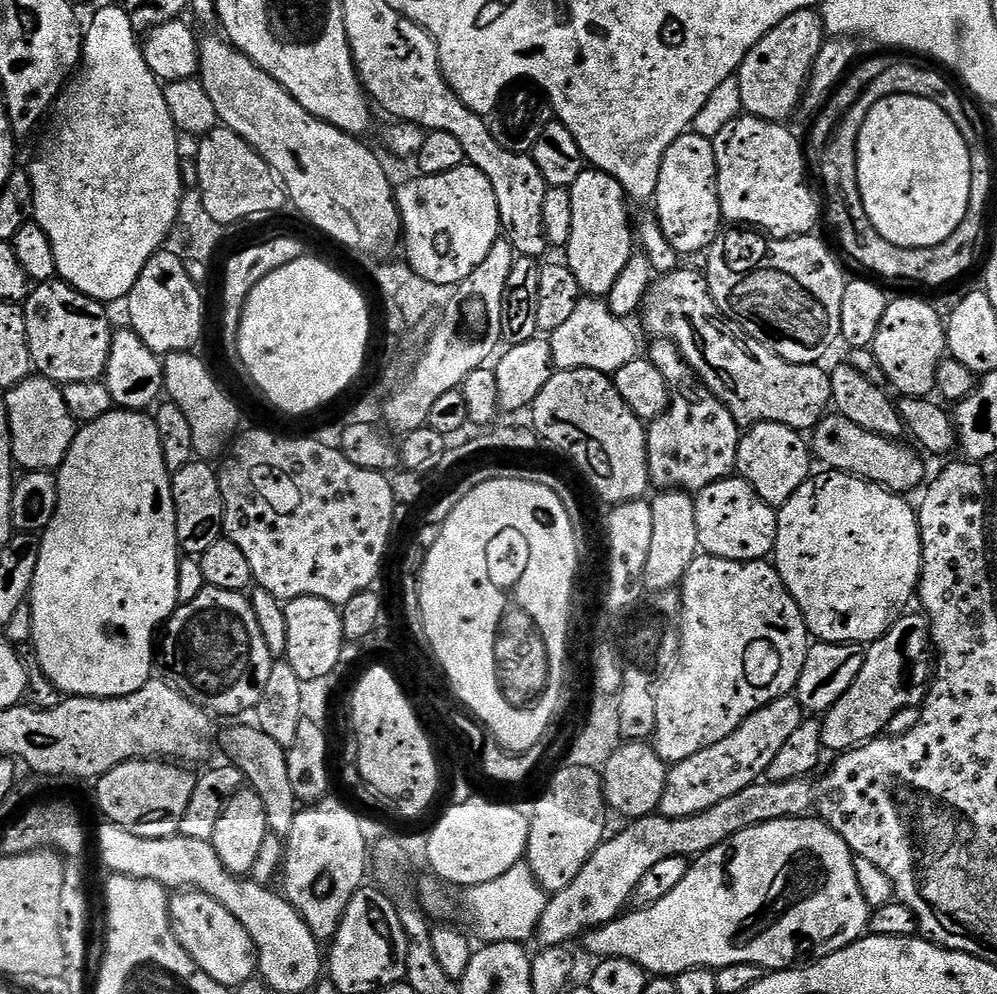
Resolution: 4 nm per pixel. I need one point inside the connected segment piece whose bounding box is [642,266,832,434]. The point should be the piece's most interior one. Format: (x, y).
(757, 387)

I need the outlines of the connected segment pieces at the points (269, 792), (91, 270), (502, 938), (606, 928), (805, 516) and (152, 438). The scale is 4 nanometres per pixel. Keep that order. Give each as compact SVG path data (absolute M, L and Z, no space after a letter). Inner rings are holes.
M251 723L240 724L237 728L228 728L224 737L219 737L218 744L224 747L227 759L235 768L242 770L245 781L251 791L257 792L266 806L268 830L271 835L286 838L290 830L294 830L294 818L298 811L298 801L294 794L294 786L290 786L290 770L288 769L288 753L278 746L270 734ZM249 724L249 725L248 725Z
M108 4L105 8L98 9L93 14L92 21L83 29L82 55L78 71L65 83L64 91L57 96L54 105L56 133L53 134L52 141L45 146L44 153L30 164L34 186L32 207L34 220L42 226L42 230L46 230L46 238L50 238L50 246L54 246L57 277L71 288L77 288L84 296L99 300L105 306L112 306L115 300L123 301L127 298L134 282L138 282L138 274L142 274L146 262L150 262L150 258L154 258L154 254L167 245L164 243L177 227L180 218L180 199L184 197L186 191L184 176L180 173L180 144L176 141L178 129L174 118L170 118L170 106L166 106L164 89L161 81L157 80L156 75L150 70L150 66L146 66L142 40L132 22L132 16L127 8L116 4Z
M527 862L510 866L502 878L494 878L494 882L482 882L478 886L467 889L463 893L464 900L472 907L472 916L476 919L476 932L481 941L489 944L498 942L528 942L537 935L540 919L550 899L549 893L534 878L534 870L530 870Z
M805 819L803 822L785 822L782 820L771 820L758 826L750 826L738 834L734 834L726 842L714 846L714 850L705 852L704 855L695 857L689 863L686 878L666 894L666 898L661 898L659 902L654 902L647 906L637 907L637 912L633 910L625 911L616 919L603 924L600 928L594 928L583 937L582 945L590 955L596 956L600 960L629 960L638 966L642 966L644 971L656 978L675 978L682 975L686 970L695 968L710 968L719 970L726 966L735 964L753 964L765 970L788 970L797 963L796 960L803 952L809 952L812 958L823 958L850 946L855 940L864 939L870 928L870 921L873 909L862 892L862 886L858 882L856 873L856 857L853 856L850 846L841 836L832 829L823 819Z
M835 470L821 471L821 476L813 475L786 502L776 514L776 546L774 549L774 567L777 574L782 578L786 590L798 602L798 606L804 615L804 621L809 633L817 641L826 644L859 644L867 646L873 640L879 640L891 630L892 625L901 619L904 607L908 603L913 603L920 586L920 575L922 574L922 550L924 543L920 537L920 521L915 507L907 504L903 495L889 492L887 488L882 488L878 484L872 484L869 480L862 480L858 476L849 476L847 472Z
M113 410L94 422L83 425L77 431L74 442L60 463L55 473L58 490L58 506L50 526L40 536L40 553L38 570L34 570L34 582L30 593L32 605L32 639L31 647L36 647L36 660L44 671L43 679L56 688L56 691L69 696L89 696L99 700L109 700L115 696L129 696L154 676L154 641L158 629L171 618L178 607L178 570L182 553L178 542L174 498L172 497L172 477L162 458L162 442L158 438L158 426L151 415L144 412Z

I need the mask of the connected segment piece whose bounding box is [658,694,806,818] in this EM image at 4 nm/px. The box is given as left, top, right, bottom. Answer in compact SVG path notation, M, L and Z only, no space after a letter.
M795 695L783 696L750 714L750 718L746 718L742 726L730 734L730 738L722 738L722 742L714 742L714 746L698 750L698 754L671 765L658 809L659 815L690 818L710 810L712 806L718 806L720 802L726 802L726 798L734 798L734 794L746 790L746 786L757 783L805 719L805 710Z

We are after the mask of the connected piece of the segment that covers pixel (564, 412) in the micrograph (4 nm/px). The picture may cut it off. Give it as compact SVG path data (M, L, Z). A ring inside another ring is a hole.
M598 370L553 371L530 409L531 427L545 445L561 448L588 475L592 488L608 506L645 499L650 489L648 429L622 402L611 375Z

